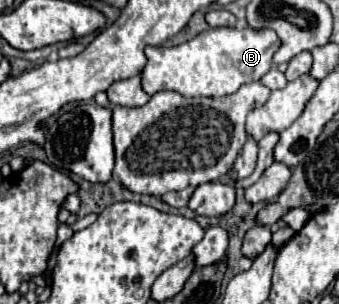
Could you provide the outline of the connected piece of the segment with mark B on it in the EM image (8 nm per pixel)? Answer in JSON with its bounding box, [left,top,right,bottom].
[142,27,280,97]

